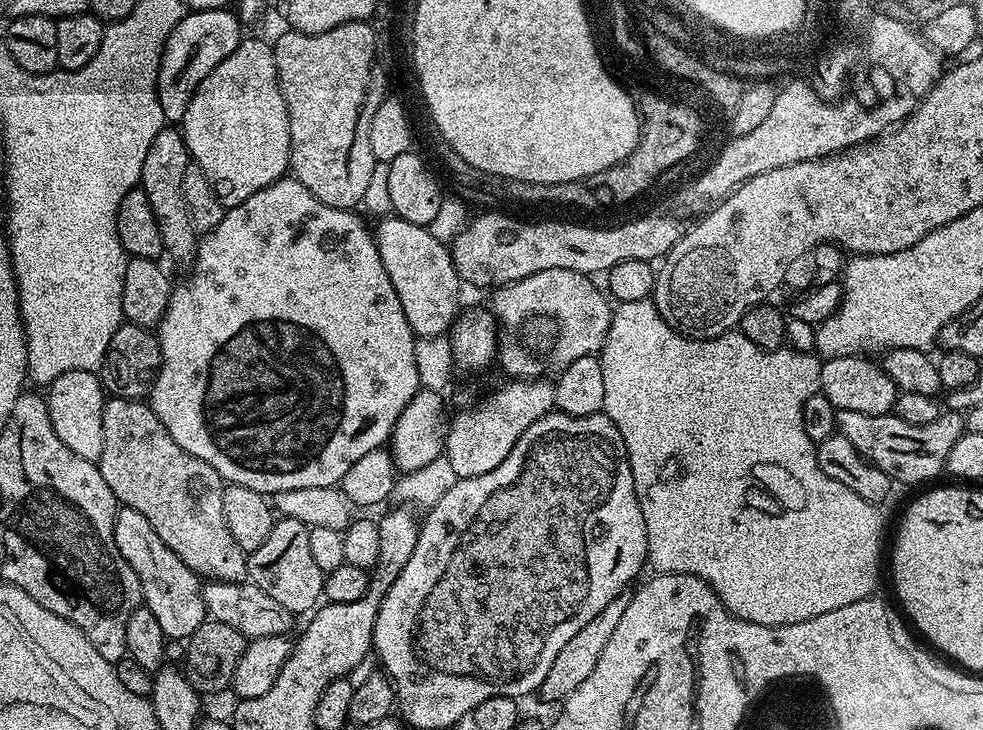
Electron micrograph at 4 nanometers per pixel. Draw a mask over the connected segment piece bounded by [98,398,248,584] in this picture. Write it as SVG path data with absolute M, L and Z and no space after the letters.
M109 399L102 414L102 436L98 467L117 501L123 507L138 510L138 514L154 526L154 534L158 534L165 546L174 550L174 554L178 554L178 558L182 558L182 562L186 562L186 566L190 566L197 576L209 581L241 583L248 575L248 556L238 542L234 542L230 526L226 526L226 518L222 514L226 481L220 477L218 470L202 462L202 458L194 458L194 454L182 450L182 446L170 438L170 430L162 426L158 414L154 414L152 407L139 399Z

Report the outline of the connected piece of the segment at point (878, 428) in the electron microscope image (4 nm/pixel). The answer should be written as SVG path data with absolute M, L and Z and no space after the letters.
M842 410L836 414L836 431L842 438L848 439L878 470L882 470L897 485L924 484L932 480L941 471L945 471L948 455L959 442L966 429L964 416L951 410L941 411L934 422L926 426L914 426L914 422L902 422L894 414L862 414L855 410Z

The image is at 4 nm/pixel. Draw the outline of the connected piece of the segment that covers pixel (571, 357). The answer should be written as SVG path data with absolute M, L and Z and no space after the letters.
M538 270L538 274L530 274L513 284L501 284L491 293L490 311L498 325L498 365L505 377L518 380L548 378L566 370L566 366L577 358L599 353L606 342L614 308L601 285L599 288L592 280L595 279L586 272Z

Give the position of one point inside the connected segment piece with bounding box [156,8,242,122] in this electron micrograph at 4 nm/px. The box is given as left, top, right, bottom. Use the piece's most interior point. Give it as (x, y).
(203, 37)

